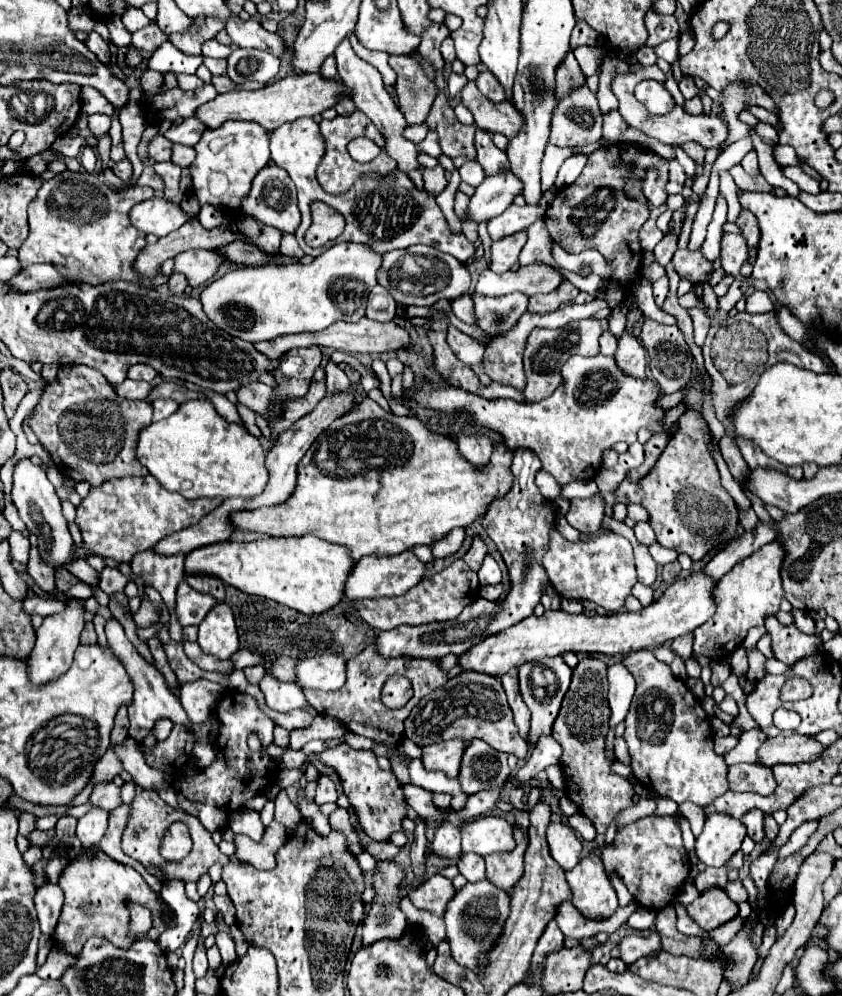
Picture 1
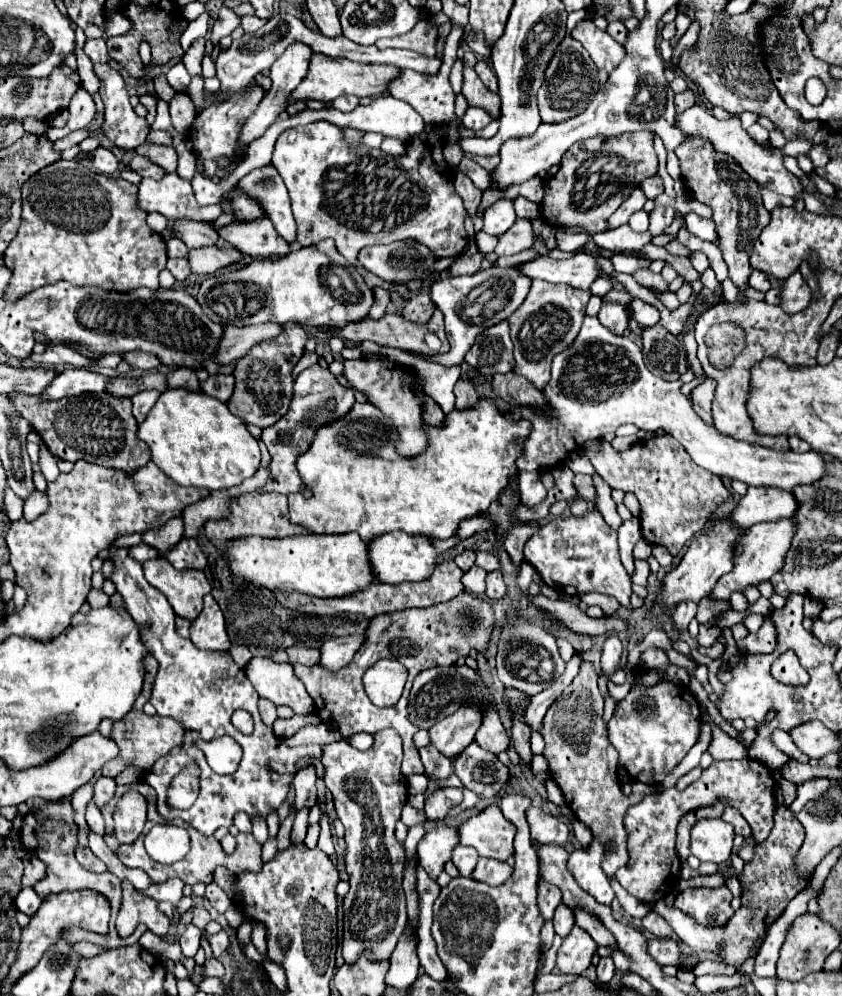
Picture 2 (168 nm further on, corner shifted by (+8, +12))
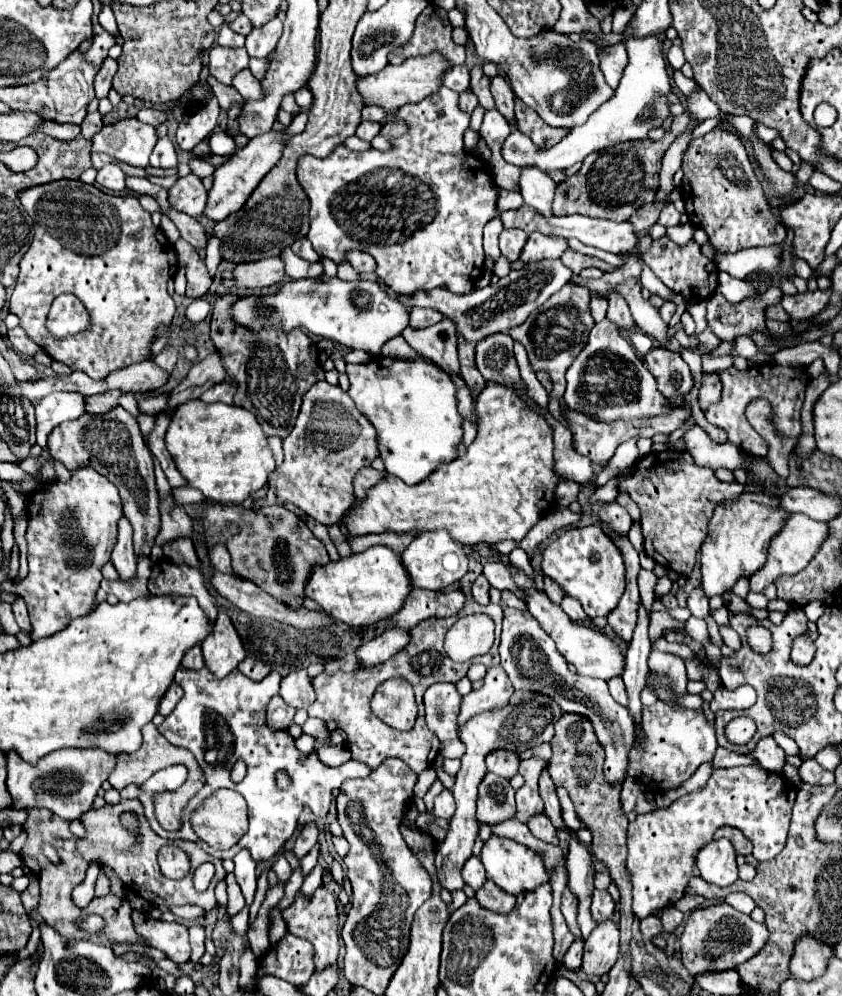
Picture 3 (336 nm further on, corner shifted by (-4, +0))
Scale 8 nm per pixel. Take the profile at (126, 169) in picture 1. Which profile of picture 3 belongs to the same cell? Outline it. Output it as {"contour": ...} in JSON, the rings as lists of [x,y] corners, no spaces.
{"contour":[[[109,162],[107,166],[103,166],[97,174],[97,184],[105,190],[111,190],[111,192],[121,192],[125,190],[125,172],[121,170],[119,164],[115,162]]]}

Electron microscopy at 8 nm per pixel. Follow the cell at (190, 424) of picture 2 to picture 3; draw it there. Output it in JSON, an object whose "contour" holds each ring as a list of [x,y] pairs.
{"contour":[[[189,400],[177,406],[165,444],[187,484],[201,490],[213,502],[243,504],[267,484],[275,470],[273,454],[257,418],[247,410],[223,402],[207,404],[203,400]]]}

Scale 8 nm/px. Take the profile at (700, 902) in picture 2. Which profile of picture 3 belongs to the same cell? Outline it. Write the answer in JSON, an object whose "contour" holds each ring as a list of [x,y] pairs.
{"contour":[[[727,902],[697,908],[689,914],[681,936],[683,964],[687,966],[691,976],[703,974],[707,970],[729,970],[735,968],[737,962],[745,962],[753,954],[757,954],[757,950],[761,950],[761,944],[765,944],[767,938],[769,934],[765,924],[753,922],[749,916],[735,910]]]}

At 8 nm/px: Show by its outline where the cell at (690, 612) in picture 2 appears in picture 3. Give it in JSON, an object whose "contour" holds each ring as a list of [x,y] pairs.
{"contour":[[[695,588],[689,598],[687,598],[687,608],[691,612],[691,616],[697,618],[705,618],[709,616],[709,600],[705,598],[705,594],[701,594],[701,588]]]}

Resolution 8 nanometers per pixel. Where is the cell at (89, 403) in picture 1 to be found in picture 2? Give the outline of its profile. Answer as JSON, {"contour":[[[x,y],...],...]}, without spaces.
{"contour":[[[13,394],[11,400],[19,414],[29,420],[33,430],[43,438],[51,454],[59,460],[87,460],[105,468],[123,470],[125,474],[133,474],[151,460],[149,448],[137,438],[137,422],[131,414],[129,398],[115,398],[111,394],[81,394],[77,398],[41,404],[39,398]]]}

